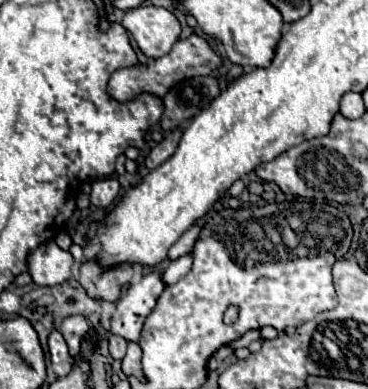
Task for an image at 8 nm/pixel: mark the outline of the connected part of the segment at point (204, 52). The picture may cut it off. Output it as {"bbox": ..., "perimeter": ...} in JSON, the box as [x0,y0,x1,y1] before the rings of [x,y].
{"bbox":[108,35,222,103],"perimeter":[[[190,35],[188,39],[184,41],[178,41],[174,43],[172,51],[148,65],[134,65],[134,67],[124,67],[124,69],[118,69],[112,73],[110,81],[108,81],[108,95],[118,101],[118,103],[126,103],[126,101],[132,101],[134,97],[142,95],[142,93],[150,93],[150,95],[156,95],[156,97],[164,97],[168,93],[168,89],[186,79],[186,77],[196,77],[196,75],[210,75],[214,69],[218,69],[222,65],[222,59],[210,49],[208,41],[200,35]]]}

